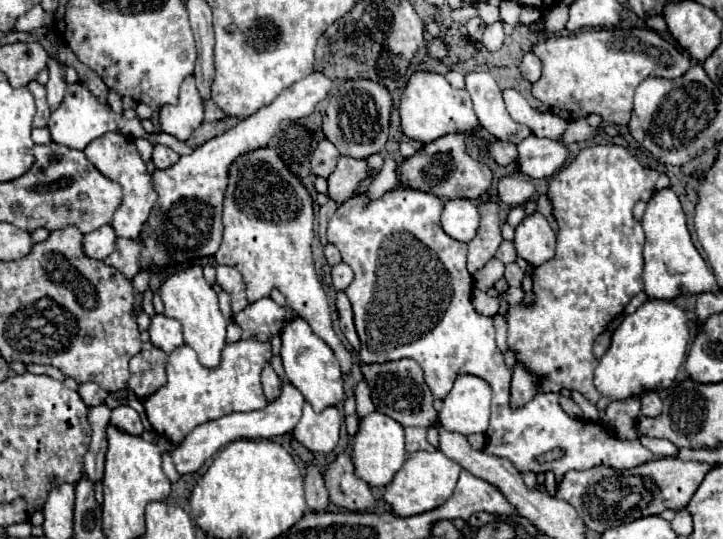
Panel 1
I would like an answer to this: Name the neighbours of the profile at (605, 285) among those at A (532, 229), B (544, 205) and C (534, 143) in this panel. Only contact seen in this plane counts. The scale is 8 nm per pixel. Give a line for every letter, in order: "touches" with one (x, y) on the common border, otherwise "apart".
A: touches (553, 256)
B: touches (552, 211)
C: touches (559, 168)

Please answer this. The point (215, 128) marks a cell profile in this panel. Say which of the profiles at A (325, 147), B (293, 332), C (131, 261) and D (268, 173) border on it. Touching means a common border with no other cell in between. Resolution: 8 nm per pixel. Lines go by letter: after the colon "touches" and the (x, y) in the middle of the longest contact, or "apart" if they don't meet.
A: apart
B: apart
C: touches (217, 135)
D: apart

